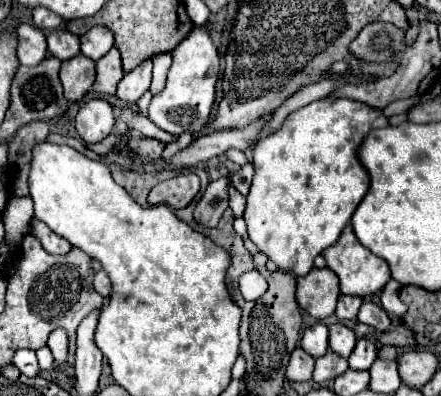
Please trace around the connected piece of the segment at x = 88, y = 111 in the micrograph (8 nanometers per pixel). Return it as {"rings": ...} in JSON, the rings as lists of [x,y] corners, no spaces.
{"rings":[[[103,98],[87,100],[79,108],[75,118],[75,128],[87,144],[95,144],[107,138],[113,130],[113,124],[115,124],[113,106]]]}

